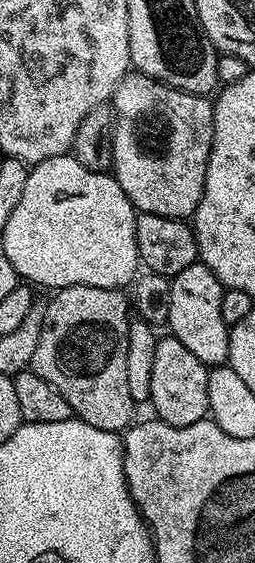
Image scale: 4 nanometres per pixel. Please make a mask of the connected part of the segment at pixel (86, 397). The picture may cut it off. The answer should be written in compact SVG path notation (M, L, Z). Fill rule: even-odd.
M82 284L58 288L52 293L52 296L53 301L48 301L45 304L45 317L39 334L39 346L35 346L31 371L39 374L39 378L43 378L43 382L51 382L51 386L55 386L55 390L59 390L59 394L63 394L63 398L67 398L67 406L71 406L76 419L87 422L87 426L95 426L99 430L118 434L124 433L125 429L130 427L135 420L135 417L133 417L135 401L131 398L131 390L127 390L127 334L129 333L129 321L131 319L130 297L120 288L100 288L99 286L83 286Z

